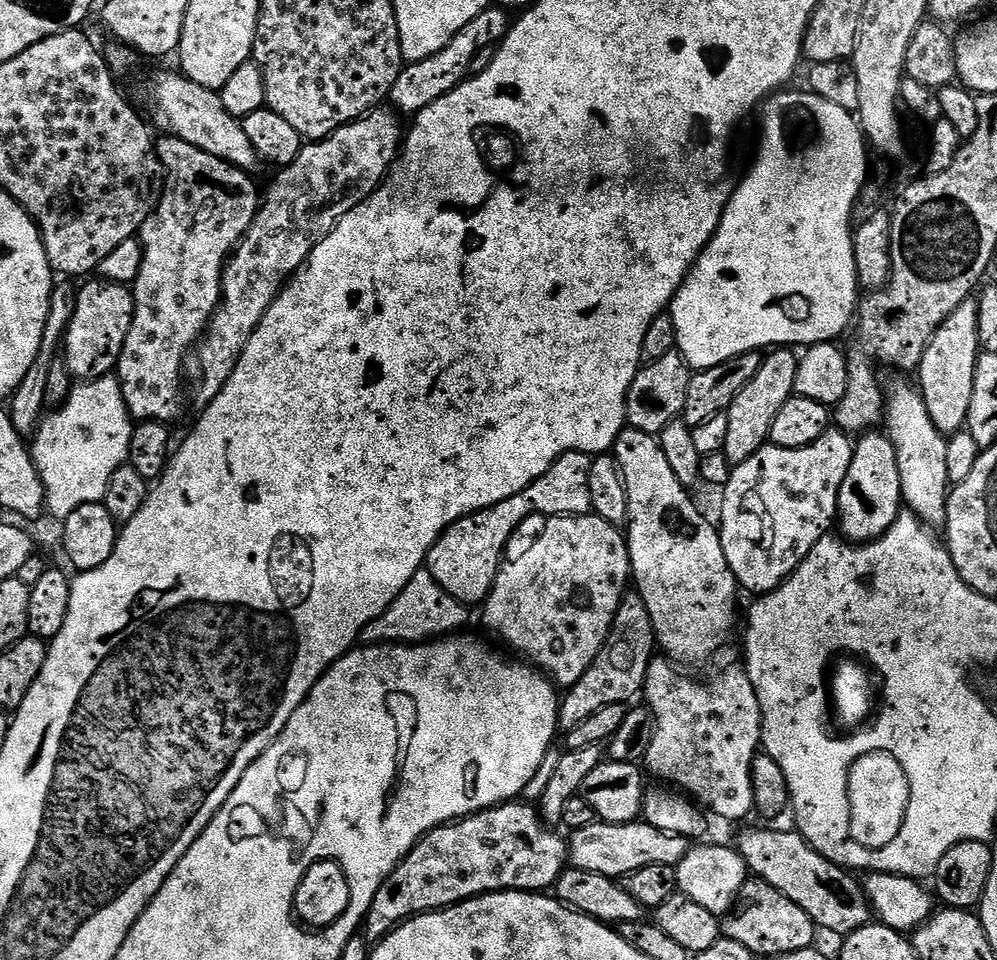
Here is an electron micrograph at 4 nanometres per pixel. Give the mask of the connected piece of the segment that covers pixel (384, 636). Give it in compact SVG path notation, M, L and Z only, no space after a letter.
M421 570L406 582L402 594L394 598L394 602L374 622L370 622L360 631L360 640L368 646L379 646L389 642L397 644L423 644L437 638L447 637L449 634L456 634L468 620L469 609L459 602L438 582L434 582L427 570Z

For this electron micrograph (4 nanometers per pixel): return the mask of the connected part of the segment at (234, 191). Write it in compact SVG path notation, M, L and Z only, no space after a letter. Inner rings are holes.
M161 135L156 140L156 153L160 156L160 166L164 175L162 191L159 193L155 208L148 215L146 222L141 226L138 233L139 242L144 248L142 270L138 270L138 278L130 288L132 301L134 302L134 314L130 322L130 334L126 334L126 342L122 346L120 361L116 364L115 375L119 379L122 398L126 402L128 414L133 421L156 420L159 424L171 425L172 420L178 419L184 412L184 392L180 387L183 384L185 387L186 384L186 361L193 349L197 347L198 341L207 332L208 324L212 321L216 308L220 305L224 265L228 263L229 256L235 253L236 245L244 239L244 235L250 230L250 226L254 222L258 211L258 192L256 196L256 184L252 181L253 177L249 173L242 171L240 168L235 168L233 164L222 158L214 158L214 154L206 154L206 150L198 150L198 146L190 146L190 142L186 142L177 136Z

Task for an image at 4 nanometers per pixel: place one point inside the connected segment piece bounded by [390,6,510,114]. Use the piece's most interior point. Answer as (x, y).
(419, 84)

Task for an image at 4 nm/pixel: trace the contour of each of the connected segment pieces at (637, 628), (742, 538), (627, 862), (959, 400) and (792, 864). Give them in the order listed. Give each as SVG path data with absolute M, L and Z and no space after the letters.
M625 591L603 650L598 654L598 658L594 658L590 670L586 670L586 674L582 674L582 678L578 678L578 682L574 682L574 686L563 693L560 702L559 731L566 734L574 730L574 726L579 726L586 722L586 718L598 714L602 706L627 705L631 696L639 697L648 664L653 660L657 648L656 631L639 592Z
M832 426L829 427L827 432L823 432L810 446L806 446L805 448L779 448L777 444L769 442L763 448L759 448L750 458L746 458L746 462L733 467L730 478L722 486L724 497L720 500L718 531L720 533L720 541L722 542L722 550L726 554L726 562L734 574L737 585L743 591L745 588L748 592L763 594L765 592L772 592L775 588L780 587L788 577L795 574L796 567L806 558L806 554L810 554L810 550L814 550L814 546L821 538L833 531L834 525L838 520L838 498L842 490L842 482L846 482L846 470L850 470L853 451L854 444L850 439L849 433L841 432L839 428Z
M597 822L575 829L567 837L566 843L571 867L590 870L590 874L602 874L613 878L629 876L634 870L642 870L642 866L661 864L675 868L682 862L682 858L686 858L690 847L689 837L663 832L646 822L630 824Z
M969 298L938 326L934 338L926 346L926 354L922 354L922 362L918 369L918 387L926 402L926 410L930 410L930 422L945 438L955 432L965 431L970 410L970 397L974 394L974 370L981 354L978 342L978 306L975 299Z
M776 826L748 828L740 836L738 851L748 864L749 873L757 880L765 880L777 888L790 902L802 906L806 914L816 923L817 929L837 932L840 938L849 936L854 930L864 928L873 919L873 910L868 904L864 885L855 880L851 871L830 862L818 850L814 850L795 830L779 832Z

